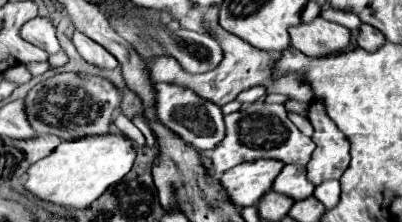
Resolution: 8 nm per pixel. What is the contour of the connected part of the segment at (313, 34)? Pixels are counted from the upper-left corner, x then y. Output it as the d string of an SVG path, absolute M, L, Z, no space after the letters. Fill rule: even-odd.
M320 16L316 20L312 20L312 24L292 26L288 32L290 32L292 46L308 56L338 54L350 42L348 28L334 24L334 22L328 22Z

